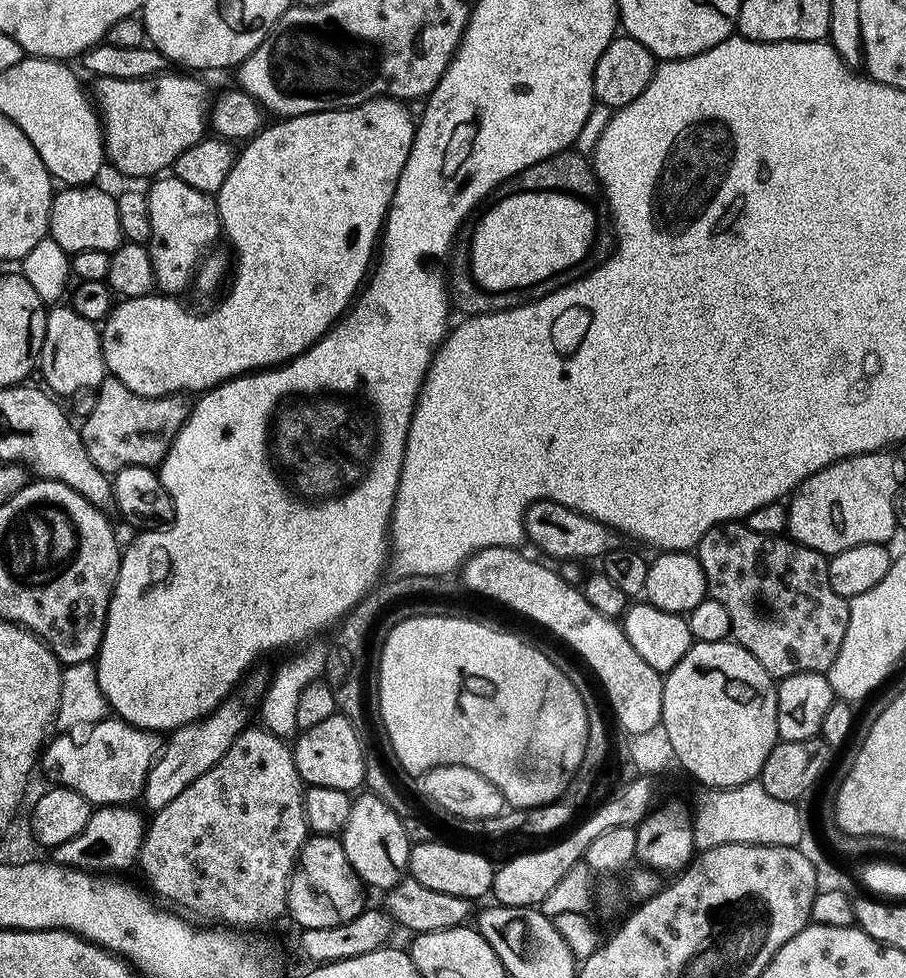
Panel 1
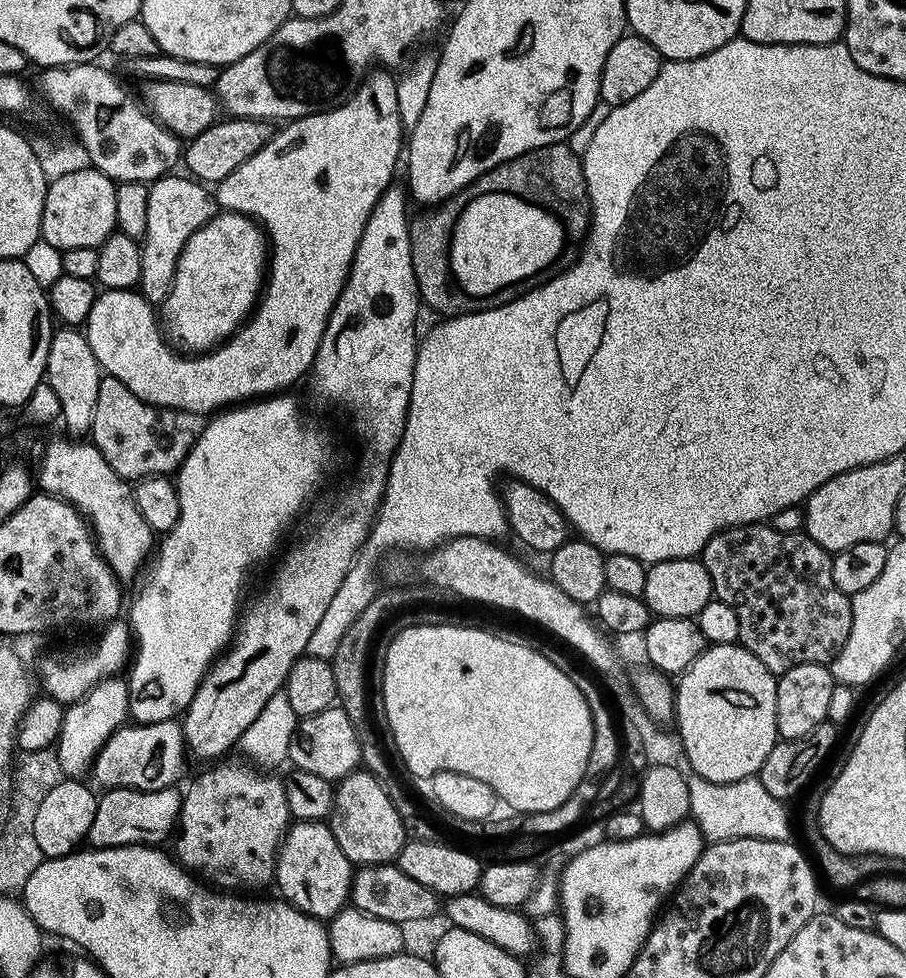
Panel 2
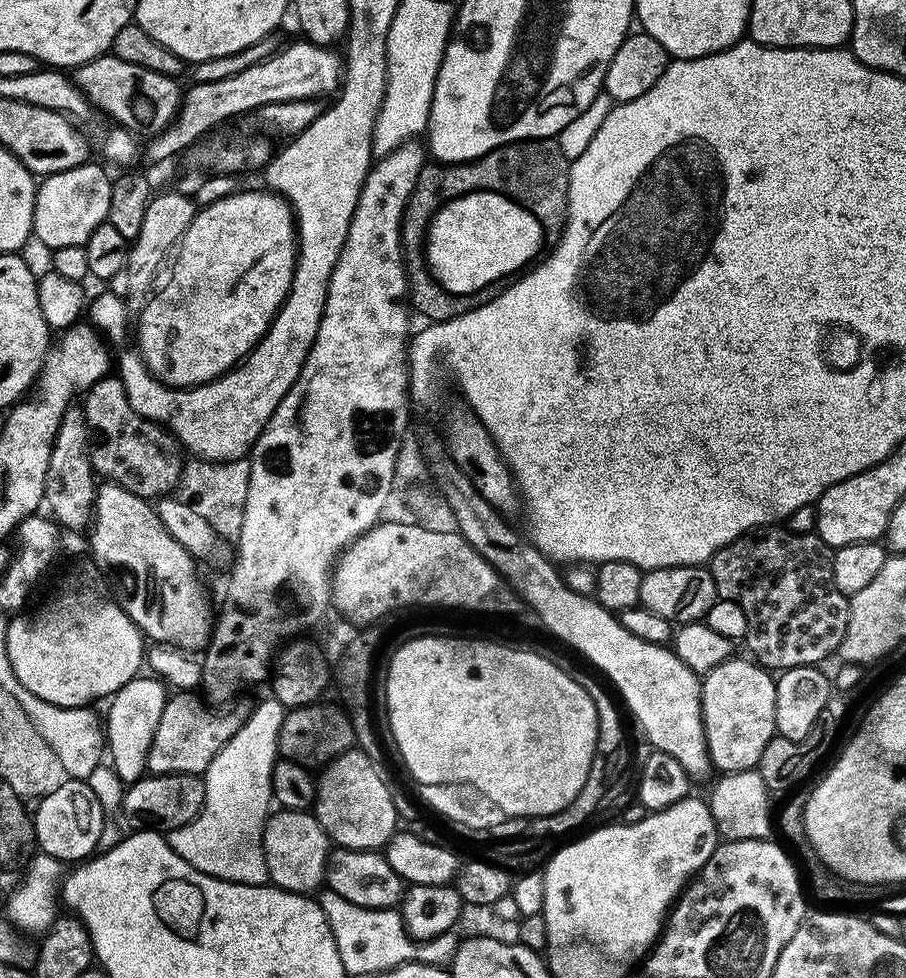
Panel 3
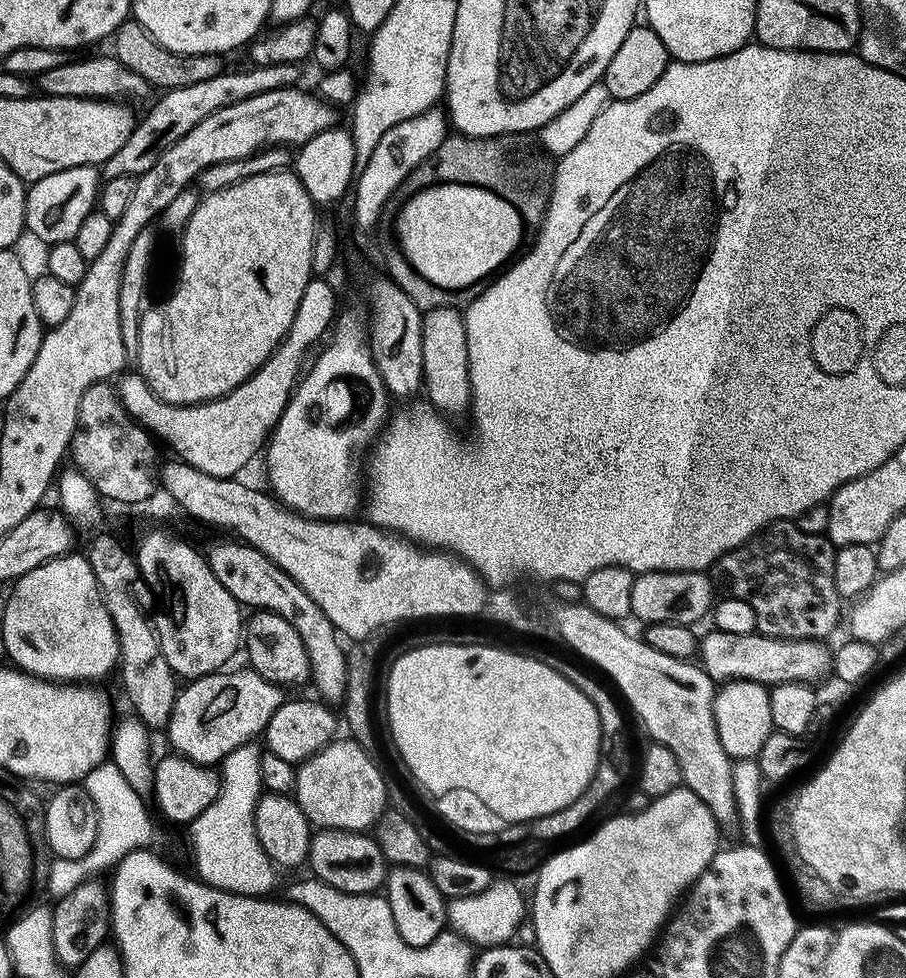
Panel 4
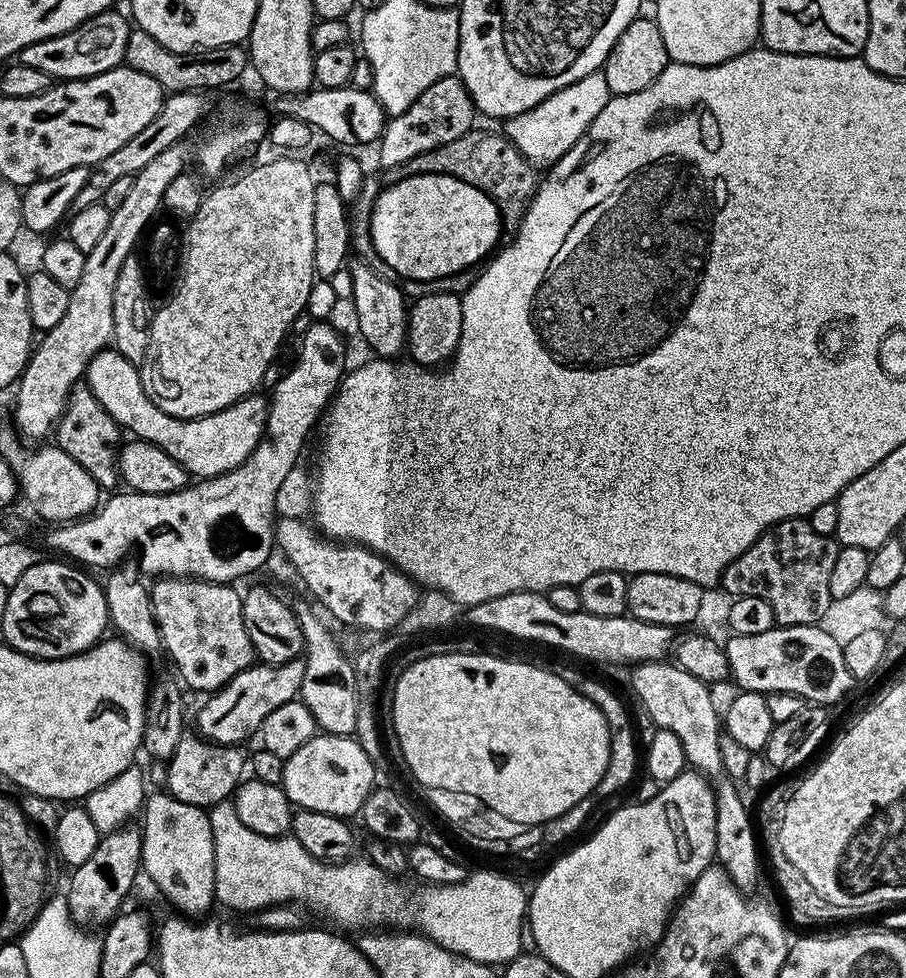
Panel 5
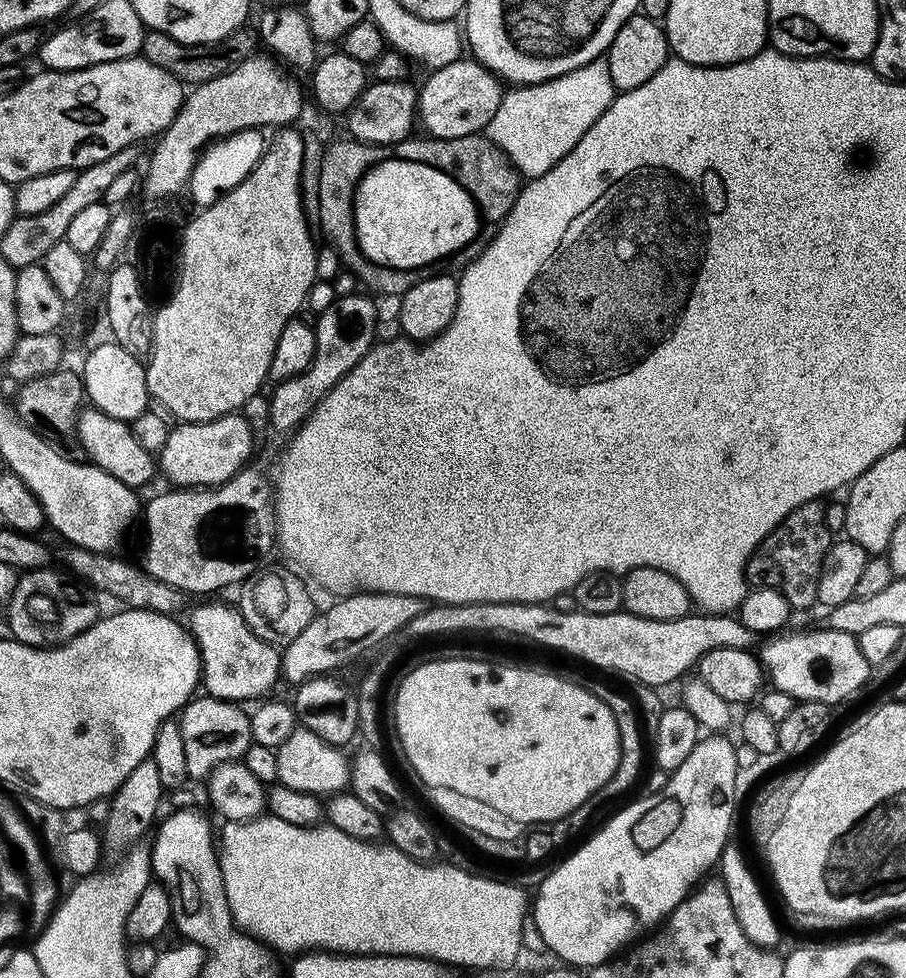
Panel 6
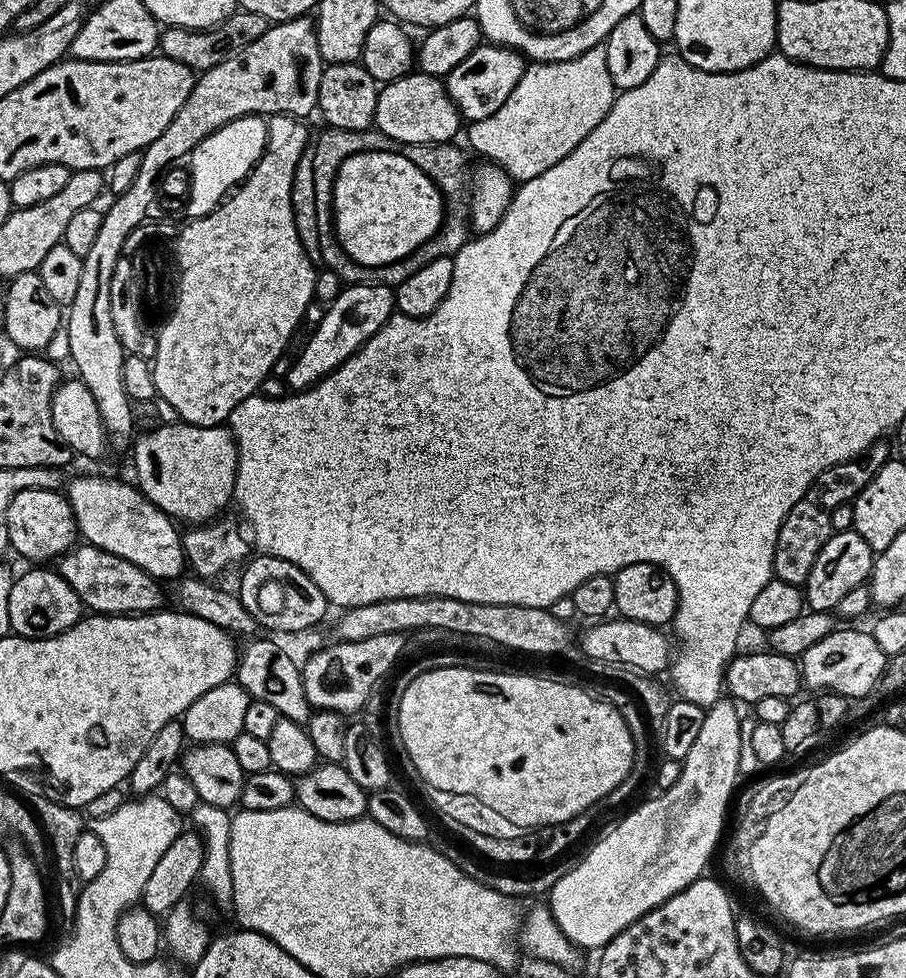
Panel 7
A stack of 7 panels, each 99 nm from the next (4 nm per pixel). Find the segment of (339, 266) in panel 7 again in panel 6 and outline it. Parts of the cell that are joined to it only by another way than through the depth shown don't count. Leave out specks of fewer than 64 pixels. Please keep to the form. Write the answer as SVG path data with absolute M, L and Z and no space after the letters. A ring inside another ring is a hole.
M477 134L466 138L434 139L429 136L415 138L410 136L400 140L394 146L394 156L397 160L409 162L422 162L423 165L434 166L442 170L442 174L450 174L470 194L470 198L480 209L480 215L492 226L499 225L510 214L514 202L520 196L522 176L516 171L510 158L488 140L486 135ZM338 138L329 143L320 162L319 178L316 184L316 202L318 204L318 224L326 238L325 243L337 252L341 267L347 270L366 288L369 293L380 296L399 298L410 287L425 280L432 274L431 269L382 267L372 260L365 259L357 245L356 223L353 218L353 198L361 178L373 167L373 145L364 144L351 138Z

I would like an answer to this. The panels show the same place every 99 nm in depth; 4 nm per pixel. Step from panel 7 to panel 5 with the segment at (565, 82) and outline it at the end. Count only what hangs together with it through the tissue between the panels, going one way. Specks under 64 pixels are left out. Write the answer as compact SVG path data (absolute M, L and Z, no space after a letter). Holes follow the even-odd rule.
M592 72L547 96L542 103L522 115L509 117L504 124L504 134L529 161L538 166L551 166L573 148L581 134L588 131L590 122L602 112L611 97L604 74Z

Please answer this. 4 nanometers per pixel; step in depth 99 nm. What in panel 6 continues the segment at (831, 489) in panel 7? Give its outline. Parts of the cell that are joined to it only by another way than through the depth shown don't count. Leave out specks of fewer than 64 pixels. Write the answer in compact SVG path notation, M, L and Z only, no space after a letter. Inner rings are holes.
M811 500L802 506L798 506L788 517L781 522L775 532L771 532L764 541L756 547L756 552L748 560L746 579L749 585L757 588L773 588L790 602L794 610L808 608L819 601L818 584L820 575L824 569L824 559L834 543L834 534L826 526L825 505L820 500Z

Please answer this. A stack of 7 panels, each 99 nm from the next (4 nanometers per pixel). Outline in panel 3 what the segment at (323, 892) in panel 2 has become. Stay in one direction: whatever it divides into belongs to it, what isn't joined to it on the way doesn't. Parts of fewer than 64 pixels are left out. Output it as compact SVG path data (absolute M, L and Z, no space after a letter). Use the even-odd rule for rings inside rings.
M276 810L264 823L264 857L268 867L268 879L277 888L287 892L315 893L325 883L329 855L328 835L311 811Z

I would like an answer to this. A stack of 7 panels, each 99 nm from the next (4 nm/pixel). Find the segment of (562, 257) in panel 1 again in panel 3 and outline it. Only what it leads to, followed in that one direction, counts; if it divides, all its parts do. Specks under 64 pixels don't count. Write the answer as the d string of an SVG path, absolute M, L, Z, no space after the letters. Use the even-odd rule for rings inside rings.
M471 192L443 203L433 213L423 255L431 279L441 288L454 295L470 295L482 291L503 276L511 277L527 269L541 255L540 243L544 239L546 233L538 218L534 218L534 214L521 204L515 204L502 194ZM467 239L477 239L477 248L468 244Z

